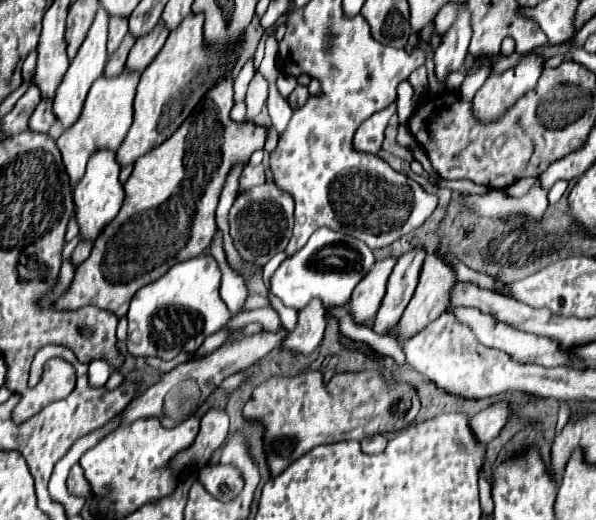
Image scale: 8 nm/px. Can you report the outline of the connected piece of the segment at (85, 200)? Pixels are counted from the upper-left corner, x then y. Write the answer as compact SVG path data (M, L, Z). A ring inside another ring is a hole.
M96 151L88 159L86 173L74 189L74 205L76 205L76 221L80 225L82 241L96 241L98 233L118 215L124 201L124 187L120 183L120 165L116 161L114 151Z

